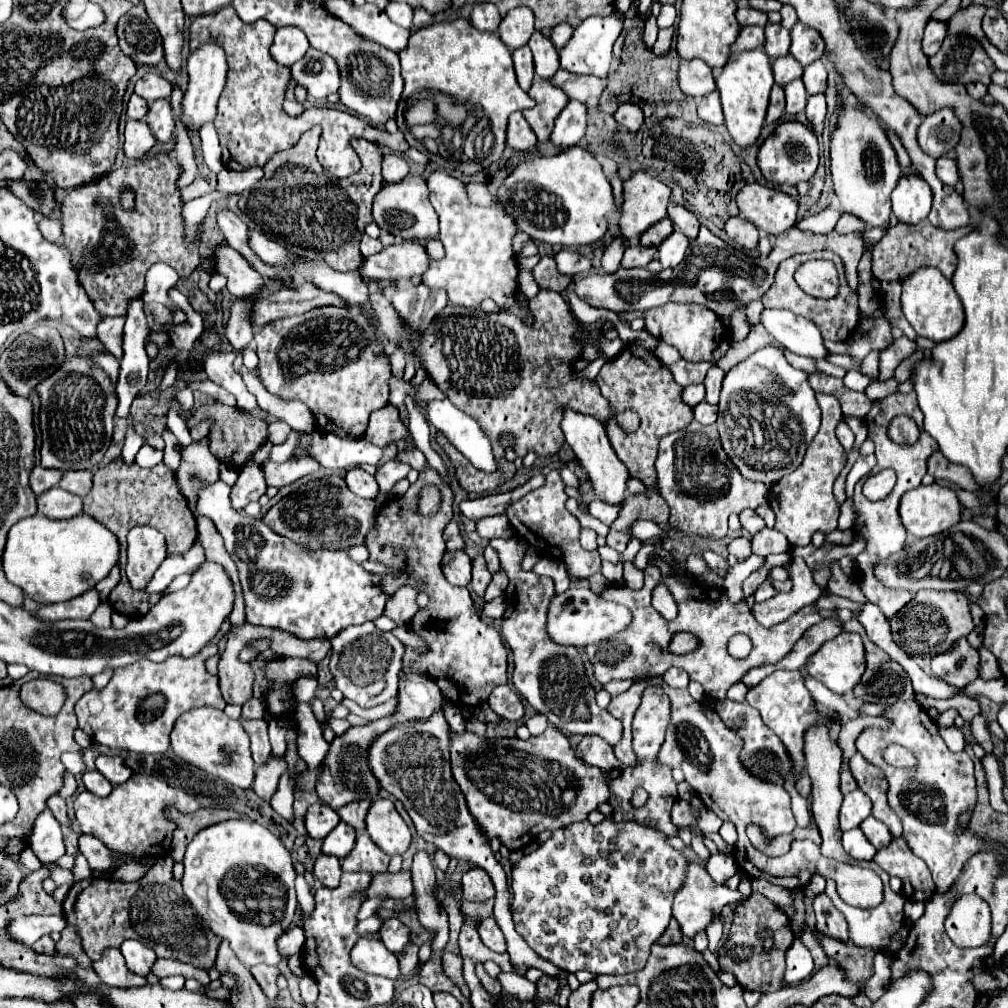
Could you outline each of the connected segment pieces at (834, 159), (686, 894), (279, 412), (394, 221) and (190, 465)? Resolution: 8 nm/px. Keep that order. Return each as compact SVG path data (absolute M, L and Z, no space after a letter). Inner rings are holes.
M843 106L831 138L831 174L841 210L863 220L869 228L887 228L891 218L889 196L897 186L901 168L881 122L875 116L865 114L861 106Z
M689 862L685 884L677 892L675 902L673 902L673 918L679 922L681 932L685 934L685 938L693 940L699 932L707 930L707 926L713 922L713 918L717 918L721 914L721 908L725 904L731 904L731 902L737 902L737 900L743 900L743 898L745 896L741 896L737 890L729 890L729 888L723 888L723 886L715 884L715 880L709 876L709 872L705 870L703 864Z
M245 372L243 380L245 380L245 386L255 394L257 404L259 404L261 410L271 412L279 420L287 422L293 430L299 430L299 432L313 432L315 430L315 420L311 416L311 410L303 402L299 402L299 400L281 400L281 398L269 394L251 372Z
M405 178L399 184L383 184L381 192L373 200L373 218L381 230L389 230L393 234L401 232L399 236L413 238L413 240L429 240L439 236L439 222L437 214L429 202L429 190L423 178ZM405 218L411 218L407 222Z
M203 438L199 442L193 442L181 452L181 466L177 470L179 488L189 500L189 506L193 510L195 504L195 492L191 486L191 476L197 474L205 484L213 484L219 480L219 460L209 452L209 438Z

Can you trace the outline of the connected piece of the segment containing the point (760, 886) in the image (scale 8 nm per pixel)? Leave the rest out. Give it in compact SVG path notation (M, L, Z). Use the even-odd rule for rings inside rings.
M761 878L751 880L751 888L753 888L753 892L759 892L759 894L767 896L779 908L785 908L785 906L791 906L793 904L793 898L791 898L791 894L789 894L787 888L775 886L775 884L767 882L767 880L761 880Z

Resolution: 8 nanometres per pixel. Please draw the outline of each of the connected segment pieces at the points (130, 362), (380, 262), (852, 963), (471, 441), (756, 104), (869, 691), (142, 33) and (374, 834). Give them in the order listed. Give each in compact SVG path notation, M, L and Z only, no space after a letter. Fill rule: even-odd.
M133 300L127 310L127 322L125 322L125 340L123 340L123 358L121 358L121 372L117 382L117 416L127 416L129 406L135 400L135 396L145 388L147 384L147 372L149 372L149 358L145 354L145 340L149 336L145 312L143 312L143 300Z
M403 242L383 248L379 254L373 254L363 260L359 272L361 276L373 280L399 280L411 276L423 276L429 268L429 254L425 246L417 242Z
M817 934L825 954L829 958L835 958L835 962L847 972L849 980L861 980L867 982L873 974L873 956L877 950L867 950L867 948L857 948L853 944L843 944L833 938L825 938Z
M447 398L429 402L427 420L433 428L441 430L475 468L485 472L495 470L489 438L483 434L483 430L471 416L457 410Z
M761 48L751 50L751 52L731 54L725 68L715 78L715 82L717 82L717 90L721 94L725 126L729 130L731 138L741 148L755 144L755 140L759 138L761 126L765 122L765 110L767 110L767 102L769 102L769 92L771 92L771 86L775 84L769 56Z
M851 620L845 624L843 630L857 632L863 638L867 650L867 670L861 682L853 688L855 698L863 702L875 702L881 706L913 698L913 688L907 672L895 660L891 660L889 654L885 654L867 638L865 628L859 622Z
M133 6L119 18L117 36L121 50L135 60L135 64L155 66L163 58L163 42L155 24L147 18L145 6Z
M377 800L367 812L367 832L371 840L389 856L403 854L409 848L411 832L391 800Z

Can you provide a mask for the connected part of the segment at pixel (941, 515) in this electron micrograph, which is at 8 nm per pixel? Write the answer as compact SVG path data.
M939 484L919 486L903 494L899 516L905 530L917 538L927 538L949 530L959 522L961 506L951 488Z

